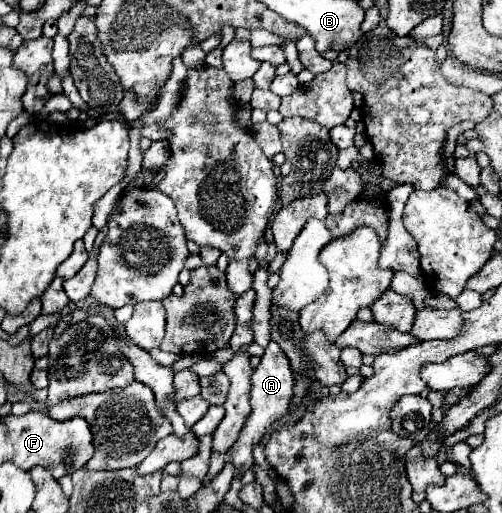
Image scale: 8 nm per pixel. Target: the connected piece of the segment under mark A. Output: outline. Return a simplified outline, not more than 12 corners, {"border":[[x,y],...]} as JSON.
{"border":[[277,342],[251,374],[251,414],[233,446],[249,470],[253,444],[287,412],[295,378]]}

